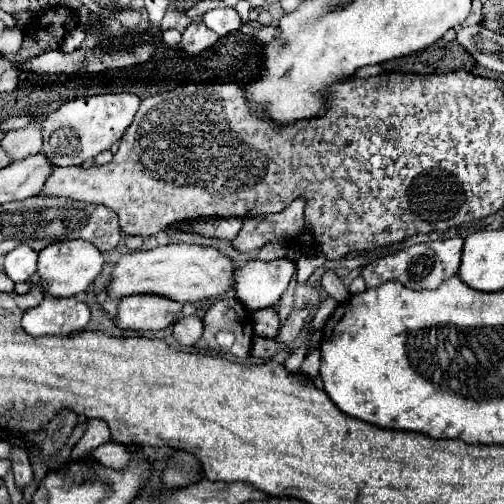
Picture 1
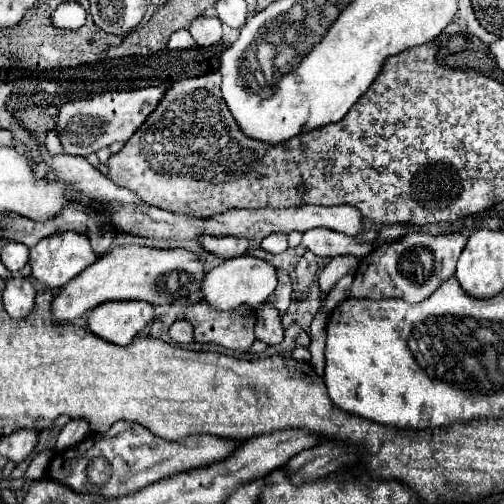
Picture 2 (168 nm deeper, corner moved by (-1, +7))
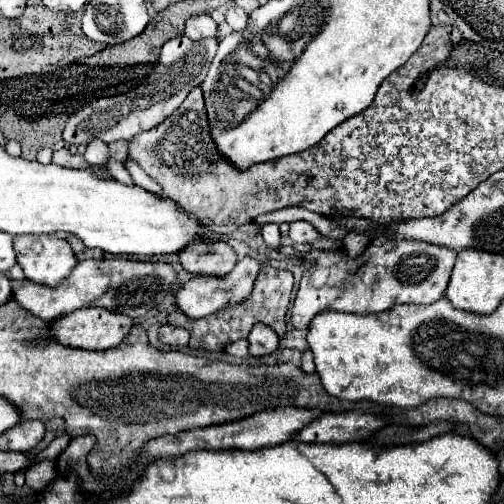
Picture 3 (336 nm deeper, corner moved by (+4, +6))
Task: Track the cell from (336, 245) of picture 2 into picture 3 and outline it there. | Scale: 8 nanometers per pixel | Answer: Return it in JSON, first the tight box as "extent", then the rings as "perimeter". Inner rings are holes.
{"extent":[289,220,319,244],"perimeter":[[[299,220],[299,222],[293,222],[289,226],[289,238],[293,242],[303,242],[303,244],[311,244],[319,238],[319,232],[305,220]]]}

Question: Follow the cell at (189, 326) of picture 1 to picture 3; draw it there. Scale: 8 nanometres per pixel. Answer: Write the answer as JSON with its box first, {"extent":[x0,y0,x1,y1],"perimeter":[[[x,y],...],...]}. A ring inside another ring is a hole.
{"extent":[159,324,189,346],"perimeter":[[[163,324],[159,328],[159,340],[167,346],[187,346],[189,332],[185,328],[175,328],[175,326]]]}

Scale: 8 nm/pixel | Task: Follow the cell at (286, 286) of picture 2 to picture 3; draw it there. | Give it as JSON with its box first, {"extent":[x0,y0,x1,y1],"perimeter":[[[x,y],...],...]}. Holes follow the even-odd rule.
{"extent":[167,264,293,352],"perimeter":[[[263,264],[261,274],[255,280],[253,292],[249,294],[249,298],[245,298],[243,302],[235,304],[235,306],[227,306],[211,316],[205,318],[185,318],[185,314],[181,314],[181,310],[173,310],[167,316],[167,324],[171,326],[181,326],[185,330],[191,332],[191,340],[189,340],[189,348],[193,350],[209,350],[209,352],[219,352],[223,350],[227,344],[237,342],[237,340],[245,340],[251,332],[251,328],[257,322],[267,324],[269,328],[273,328],[279,338],[285,336],[285,316],[289,310],[289,300],[291,300],[291,288],[293,288],[293,274],[287,270],[277,270],[269,264]]]}

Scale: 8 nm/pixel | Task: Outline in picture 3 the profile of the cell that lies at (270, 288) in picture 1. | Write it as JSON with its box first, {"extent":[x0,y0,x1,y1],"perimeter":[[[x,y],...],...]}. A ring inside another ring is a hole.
{"extent":[175,258,261,318],"perimeter":[[[243,258],[241,262],[235,264],[233,272],[227,274],[225,278],[205,278],[205,276],[193,276],[189,282],[181,284],[175,292],[175,304],[177,308],[189,316],[189,318],[203,318],[209,314],[215,314],[215,310],[221,310],[229,304],[241,302],[245,296],[251,294],[253,282],[261,272],[261,262],[255,258]]]}

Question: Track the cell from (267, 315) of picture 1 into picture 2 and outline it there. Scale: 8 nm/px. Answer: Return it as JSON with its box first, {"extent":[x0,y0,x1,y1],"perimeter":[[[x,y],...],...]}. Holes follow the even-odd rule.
{"extent":[254,303,284,345],"perimeter":[[[262,303],[256,309],[254,333],[256,333],[256,339],[260,339],[268,345],[278,345],[284,339],[284,327],[280,323],[280,313],[274,305]]]}

